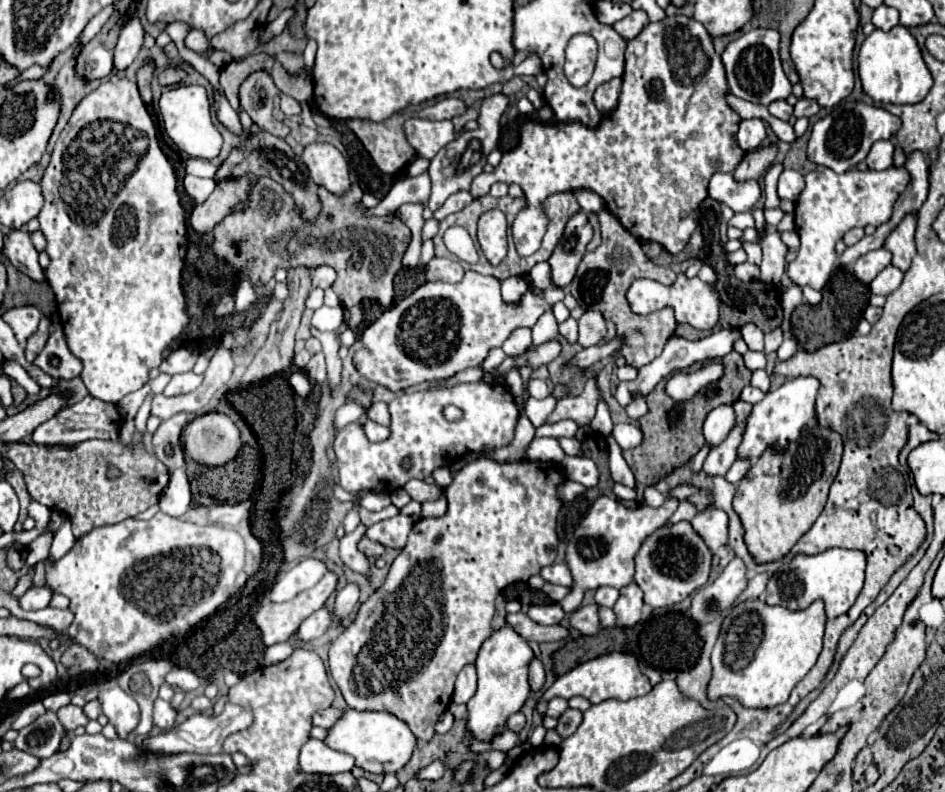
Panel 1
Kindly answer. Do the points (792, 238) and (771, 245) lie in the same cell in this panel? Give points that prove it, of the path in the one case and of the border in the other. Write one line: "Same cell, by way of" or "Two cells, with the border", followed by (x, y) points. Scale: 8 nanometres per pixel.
Two cells, with the border (781, 234), (782, 242), (786, 245), (786, 248), (788, 248), (788, 253), (786, 254), (786, 260), (788, 262)

